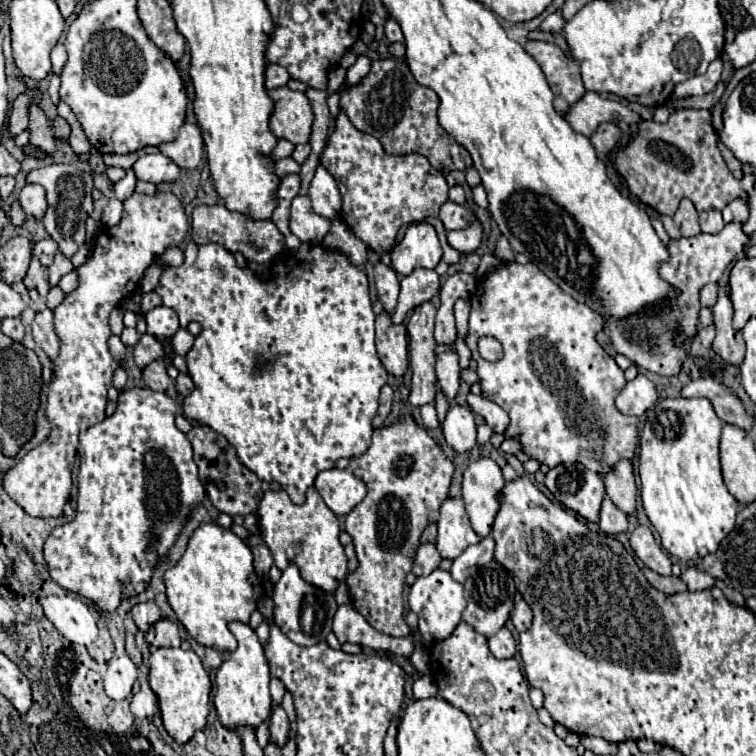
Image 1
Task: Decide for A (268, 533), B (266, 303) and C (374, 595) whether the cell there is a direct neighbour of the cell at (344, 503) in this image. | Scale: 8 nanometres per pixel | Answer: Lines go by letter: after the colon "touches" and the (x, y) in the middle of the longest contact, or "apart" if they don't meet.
A: touches (324, 501)
B: touches (321, 471)
C: touches (365, 487)

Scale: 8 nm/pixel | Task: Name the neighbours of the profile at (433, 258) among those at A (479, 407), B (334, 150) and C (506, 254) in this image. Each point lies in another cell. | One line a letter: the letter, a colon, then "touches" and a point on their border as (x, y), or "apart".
A: apart
B: touches (416, 222)
C: apart

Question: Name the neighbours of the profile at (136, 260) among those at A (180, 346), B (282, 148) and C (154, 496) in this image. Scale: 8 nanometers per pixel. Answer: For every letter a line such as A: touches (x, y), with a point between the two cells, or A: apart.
A: apart
B: apart
C: touches (84, 429)

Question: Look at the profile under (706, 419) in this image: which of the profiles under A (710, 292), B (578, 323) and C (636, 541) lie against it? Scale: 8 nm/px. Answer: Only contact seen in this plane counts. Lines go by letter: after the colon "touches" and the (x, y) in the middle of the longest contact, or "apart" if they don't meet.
A: apart
B: touches (639, 432)
C: touches (665, 550)

